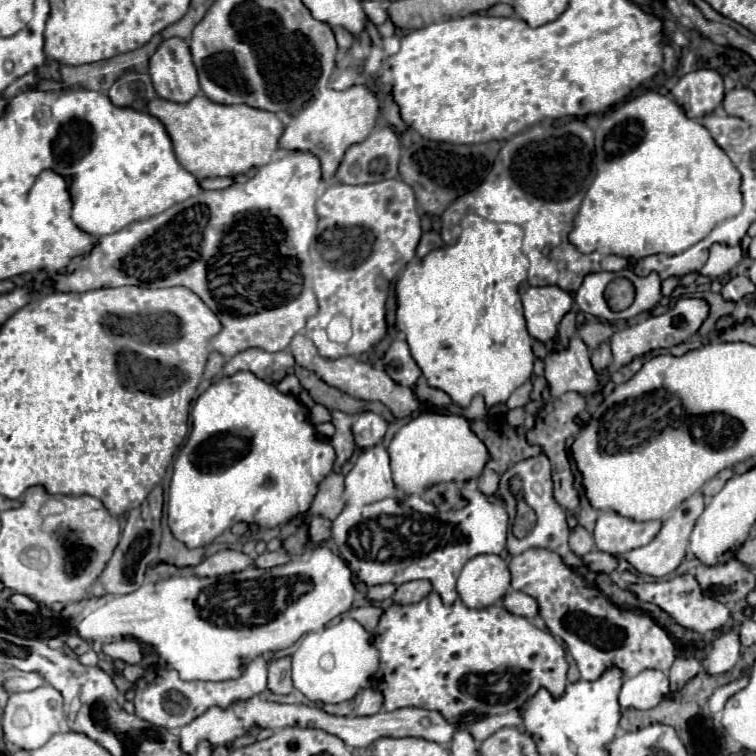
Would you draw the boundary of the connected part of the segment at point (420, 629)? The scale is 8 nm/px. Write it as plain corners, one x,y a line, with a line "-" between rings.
431,592
417,604
391,604
379,620
373,642
381,654
381,666
373,688
383,694
385,710
415,706
437,710
447,720
461,718
459,728
469,730
477,742
483,742
503,726
521,728
521,704
531,700
541,688
547,688
553,698
557,698
567,686
569,666
565,650
547,630
533,626
523,616
507,612
501,604
469,610
461,600
455,600
451,606
445,606
439,594

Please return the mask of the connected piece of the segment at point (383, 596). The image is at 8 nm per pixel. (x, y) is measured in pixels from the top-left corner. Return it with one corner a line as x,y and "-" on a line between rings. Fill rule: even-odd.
381,584
381,586
371,586
367,590
367,600
371,602
385,602
393,596
395,592
395,586
393,584

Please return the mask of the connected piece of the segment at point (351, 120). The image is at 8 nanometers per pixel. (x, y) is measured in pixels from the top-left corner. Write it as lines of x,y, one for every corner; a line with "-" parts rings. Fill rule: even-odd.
351,86
343,92
325,90
307,108
291,118
291,122
283,130
283,136
279,138
279,146
285,150
315,154
321,160
323,180
329,182
335,178
341,156
345,156
347,148
359,144
361,140
365,140
365,136
369,136
375,126
377,112
379,102
367,86

